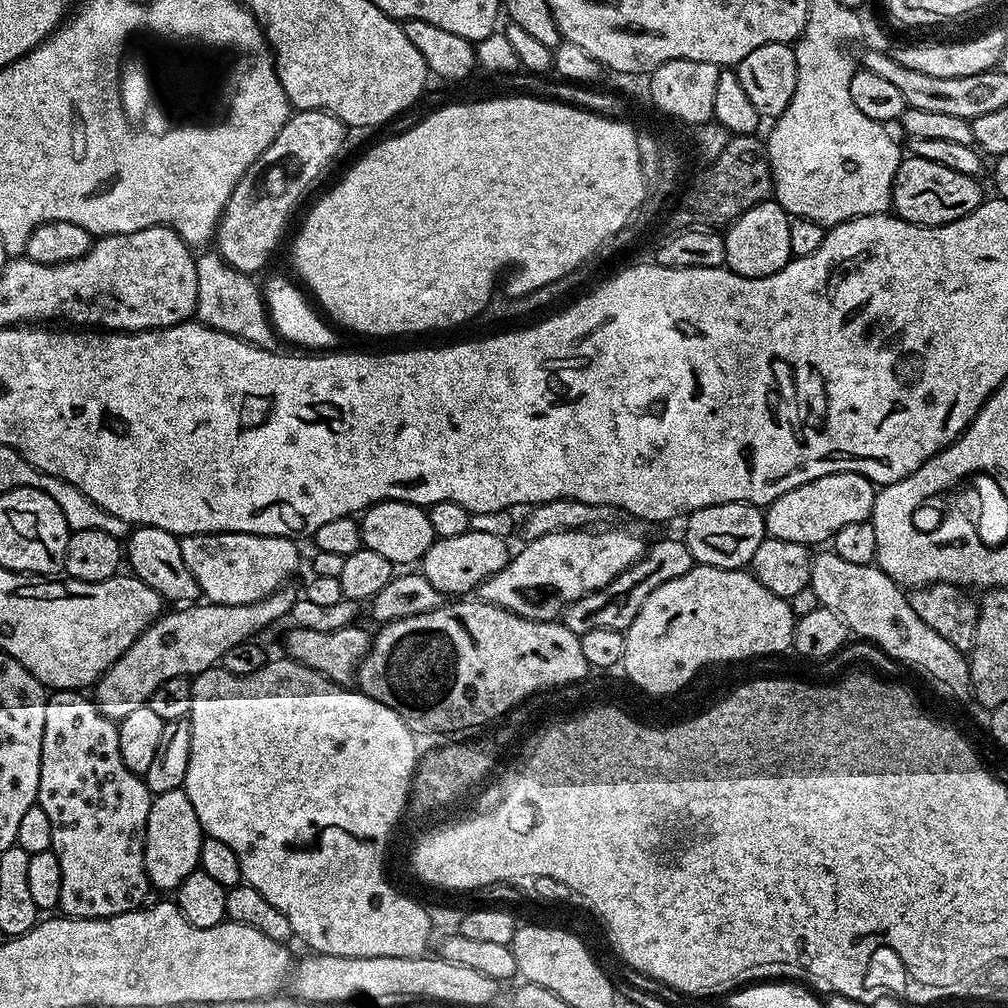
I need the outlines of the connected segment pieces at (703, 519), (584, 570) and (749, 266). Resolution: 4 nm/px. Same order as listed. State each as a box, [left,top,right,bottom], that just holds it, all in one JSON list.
[[682,502,766,568],[479,527,646,620],[723,198,793,278]]

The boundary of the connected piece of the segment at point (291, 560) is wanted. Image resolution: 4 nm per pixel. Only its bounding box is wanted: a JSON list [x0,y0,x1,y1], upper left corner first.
[179,532,300,606]

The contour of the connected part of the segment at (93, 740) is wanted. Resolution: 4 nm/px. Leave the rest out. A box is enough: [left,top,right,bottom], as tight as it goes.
[37,690,154,920]

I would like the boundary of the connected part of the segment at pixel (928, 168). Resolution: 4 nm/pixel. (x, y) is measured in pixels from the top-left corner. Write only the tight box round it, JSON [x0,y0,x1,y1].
[890,154,986,228]

